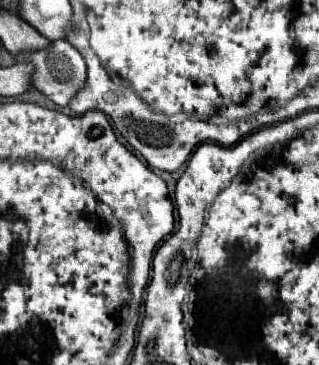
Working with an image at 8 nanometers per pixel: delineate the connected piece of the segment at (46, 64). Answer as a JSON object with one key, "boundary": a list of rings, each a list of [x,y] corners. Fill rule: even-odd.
{"boundary":[[[66,40],[52,42],[52,46],[48,50],[40,50],[40,52],[32,52],[32,54],[20,54],[16,60],[22,60],[22,58],[26,58],[28,62],[32,62],[36,66],[34,86],[44,96],[48,96],[54,104],[58,104],[58,106],[68,106],[70,100],[80,92],[80,88],[84,88],[84,82],[86,82],[86,64],[84,64],[84,58]]]}

